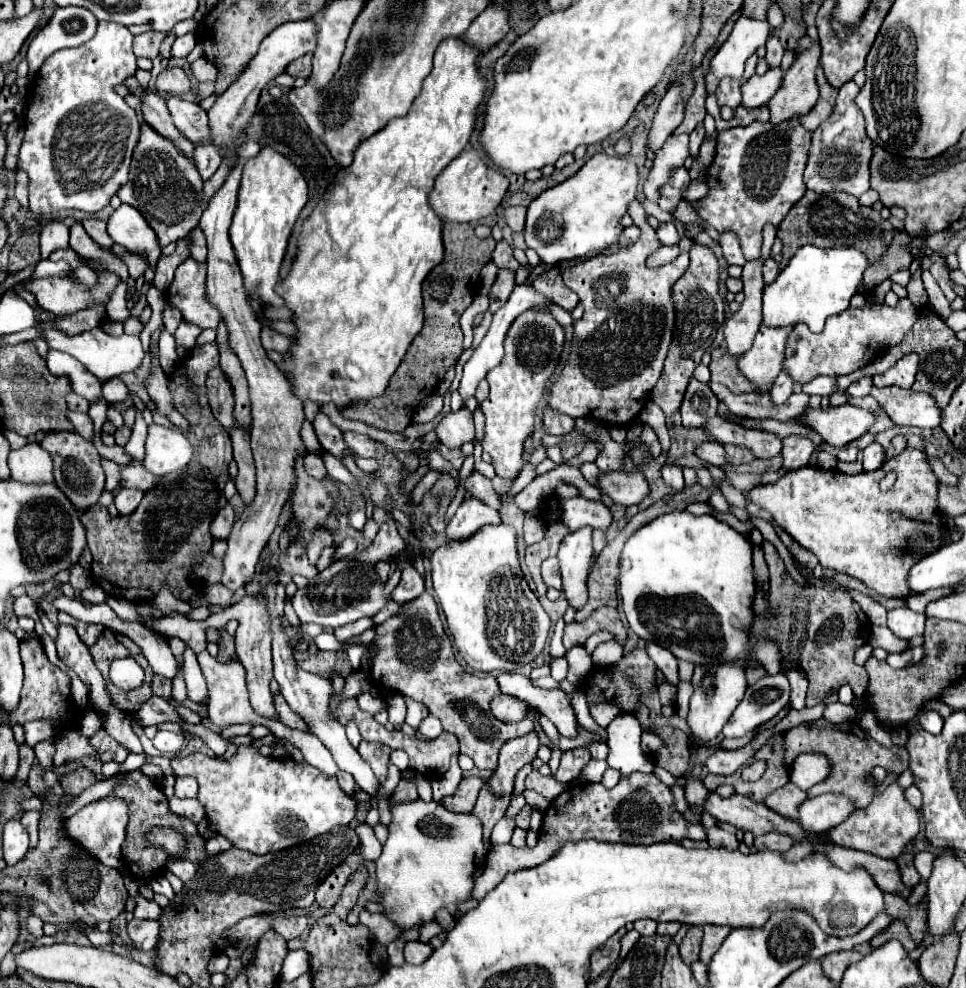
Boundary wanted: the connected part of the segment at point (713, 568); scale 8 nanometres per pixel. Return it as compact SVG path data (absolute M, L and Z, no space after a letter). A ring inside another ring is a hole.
M673 511L653 519L625 543L619 589L629 627L641 639L655 641L677 659L693 665L739 661L747 669L747 657L755 651L755 661L767 669L767 675L787 671L795 699L805 697L807 677L779 661L779 645L771 637L749 635L753 625L751 601L755 599L753 545L727 523L713 515L693 515L689 511ZM733 615L741 621L739 629L731 625Z

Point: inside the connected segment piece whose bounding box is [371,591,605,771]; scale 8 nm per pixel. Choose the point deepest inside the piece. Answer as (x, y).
(415, 658)

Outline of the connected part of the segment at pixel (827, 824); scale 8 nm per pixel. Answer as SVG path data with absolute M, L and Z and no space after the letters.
M825 793L821 797L807 799L799 807L799 823L805 831L825 833L827 829L843 823L855 809L857 807L849 801L849 797L843 797L841 793Z

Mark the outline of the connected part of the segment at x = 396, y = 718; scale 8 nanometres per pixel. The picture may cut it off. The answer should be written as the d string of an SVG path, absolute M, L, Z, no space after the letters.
M389 695L389 721L395 725L395 727L401 727L405 723L405 701L401 695Z

